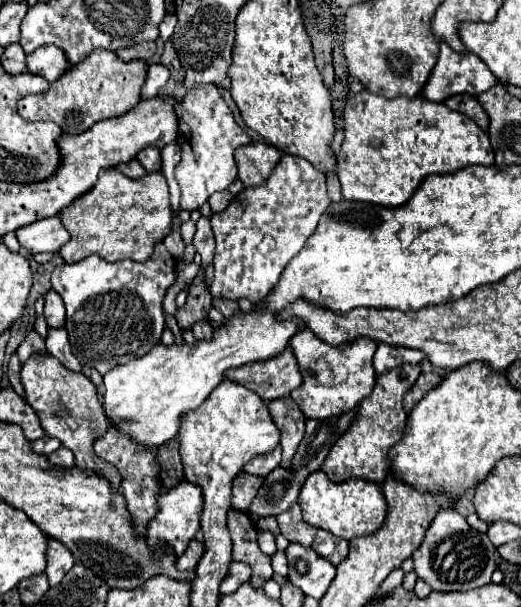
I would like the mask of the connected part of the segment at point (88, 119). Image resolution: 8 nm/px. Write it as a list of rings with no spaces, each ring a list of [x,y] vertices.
[[[95,49],[85,61],[73,65],[71,71],[51,83],[49,91],[23,97],[19,101],[19,115],[25,121],[53,121],[63,129],[63,133],[79,135],[97,121],[119,117],[133,109],[141,101],[141,87],[147,79],[147,67],[149,65],[141,59],[125,63],[115,51]]]

